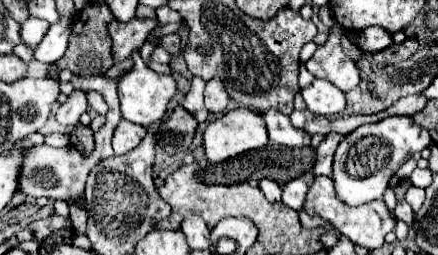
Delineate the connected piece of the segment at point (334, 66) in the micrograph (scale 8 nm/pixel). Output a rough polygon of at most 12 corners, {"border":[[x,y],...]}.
{"border":[[333,25],[327,43],[303,65],[341,91],[359,85],[359,69]]}

